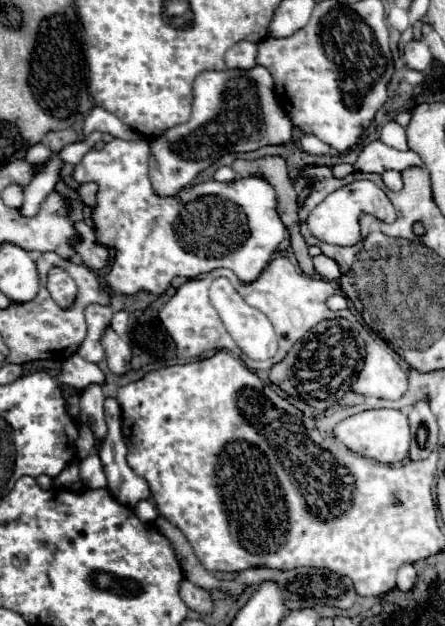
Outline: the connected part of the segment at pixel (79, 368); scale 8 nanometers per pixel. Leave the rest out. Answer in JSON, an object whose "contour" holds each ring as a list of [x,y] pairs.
{"contour":[[[75,353],[63,363],[63,369],[61,369],[61,375],[57,377],[57,381],[63,385],[69,385],[73,389],[85,389],[87,385],[93,385],[93,383],[103,385],[105,376],[99,369],[99,365],[85,361],[83,357],[79,357]]]}

